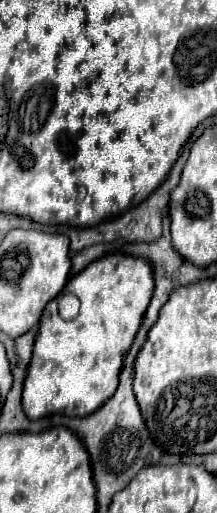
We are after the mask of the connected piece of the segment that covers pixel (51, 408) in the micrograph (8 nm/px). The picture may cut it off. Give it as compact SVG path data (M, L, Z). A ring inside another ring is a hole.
M111 254L91 262L83 272L75 274L63 288L63 294L71 292L81 300L81 312L75 320L63 320L57 312L57 298L51 300L41 316L39 334L33 348L33 358L29 362L25 388L23 388L23 408L31 420L49 416L49 414L65 414L65 416L87 416L95 412L105 400L113 396L119 386L119 372L123 366L123 358L131 348L135 334L141 326L143 314L149 306L153 294L153 270L145 260L137 260L135 256Z

